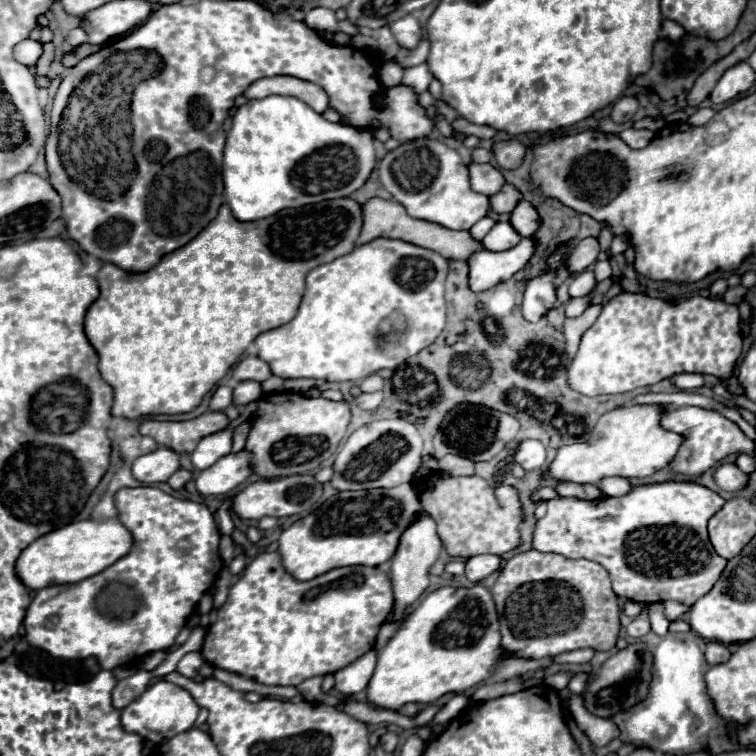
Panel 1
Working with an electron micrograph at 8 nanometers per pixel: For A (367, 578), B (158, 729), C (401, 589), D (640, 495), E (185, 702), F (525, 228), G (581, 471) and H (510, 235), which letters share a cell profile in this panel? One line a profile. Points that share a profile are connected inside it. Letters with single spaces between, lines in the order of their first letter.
A
B E
C
D
F
G
H

